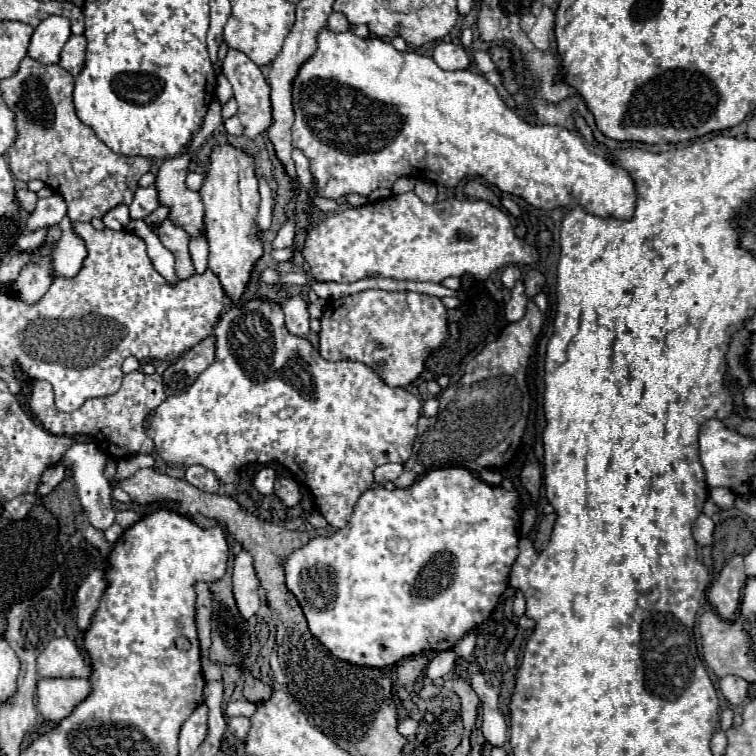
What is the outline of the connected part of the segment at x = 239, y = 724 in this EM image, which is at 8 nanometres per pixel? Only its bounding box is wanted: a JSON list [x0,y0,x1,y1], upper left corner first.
[227,717,251,739]

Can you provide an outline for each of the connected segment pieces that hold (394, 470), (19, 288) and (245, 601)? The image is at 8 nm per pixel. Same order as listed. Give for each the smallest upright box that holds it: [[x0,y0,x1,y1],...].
[[375,463,403,485],[13,259,53,305],[233,549,259,619]]

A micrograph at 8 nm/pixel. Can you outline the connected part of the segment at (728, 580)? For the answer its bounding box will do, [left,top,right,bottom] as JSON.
[707,555,747,619]

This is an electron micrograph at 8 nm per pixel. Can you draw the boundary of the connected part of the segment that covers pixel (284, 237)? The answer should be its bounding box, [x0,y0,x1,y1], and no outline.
[273,201,295,249]

